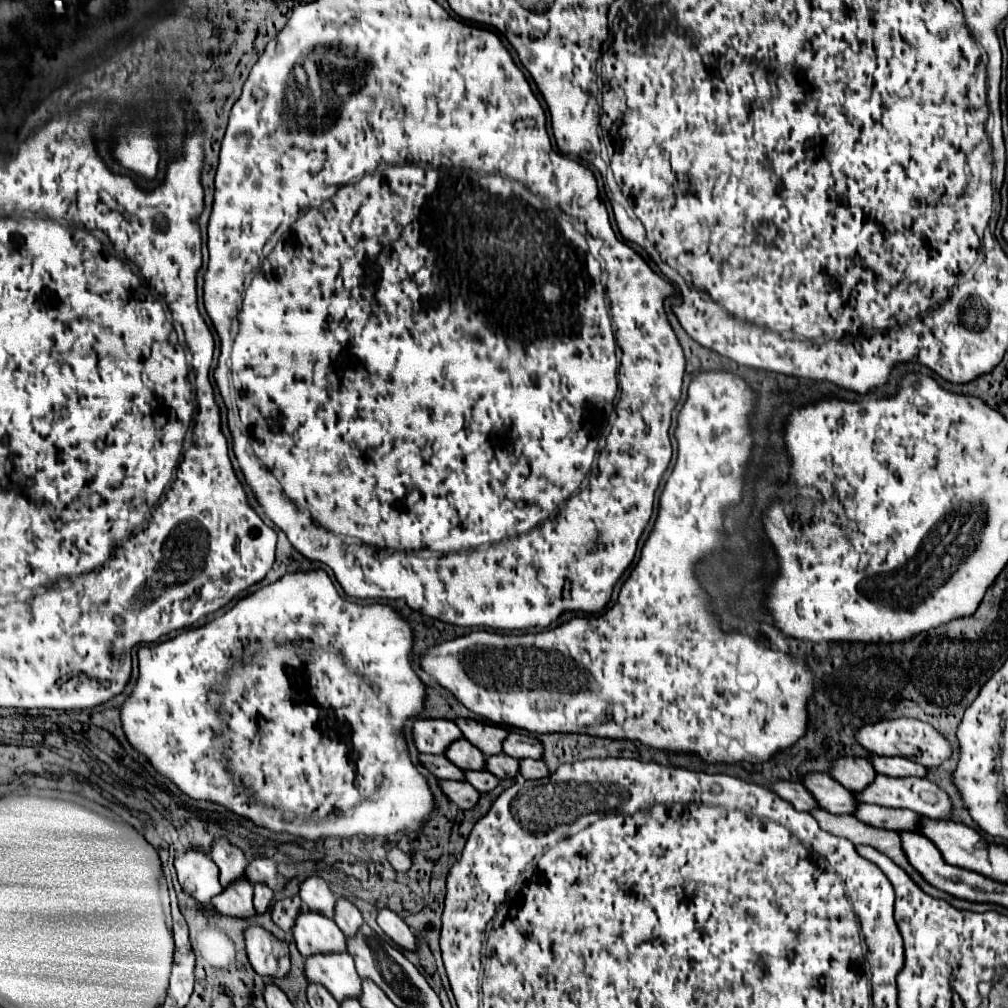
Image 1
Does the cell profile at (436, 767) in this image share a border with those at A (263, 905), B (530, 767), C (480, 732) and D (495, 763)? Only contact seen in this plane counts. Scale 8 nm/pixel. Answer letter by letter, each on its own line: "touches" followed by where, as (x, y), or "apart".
A: apart
B: apart
C: apart
D: apart

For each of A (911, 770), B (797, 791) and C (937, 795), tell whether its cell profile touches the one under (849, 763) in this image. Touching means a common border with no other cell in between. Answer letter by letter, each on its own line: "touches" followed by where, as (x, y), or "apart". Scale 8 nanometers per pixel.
A: touches (873, 766)
B: apart
C: touches (868, 785)

